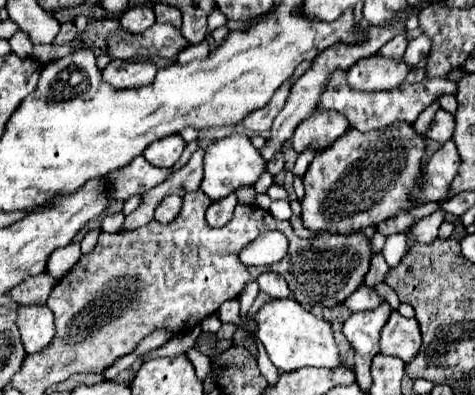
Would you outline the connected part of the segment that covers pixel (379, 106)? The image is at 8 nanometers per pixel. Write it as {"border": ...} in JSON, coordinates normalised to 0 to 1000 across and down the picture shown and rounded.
{"border":[[[709,177],[693,208],[688,208],[688,228],[680,233],[676,253],[672,253],[672,273],[684,278],[709,278],[718,284],[735,314],[760,334],[777,334],[789,324],[806,324],[819,319],[836,304],[853,304],[853,309],[874,309],[878,294],[928,238],[958,238],[962,233],[962,208],[954,203],[886,203],[878,213],[857,213],[848,208],[844,218],[819,228],[819,233],[789,233],[789,238],[760,238],[760,233],[743,233],[731,218],[731,187]]]}

